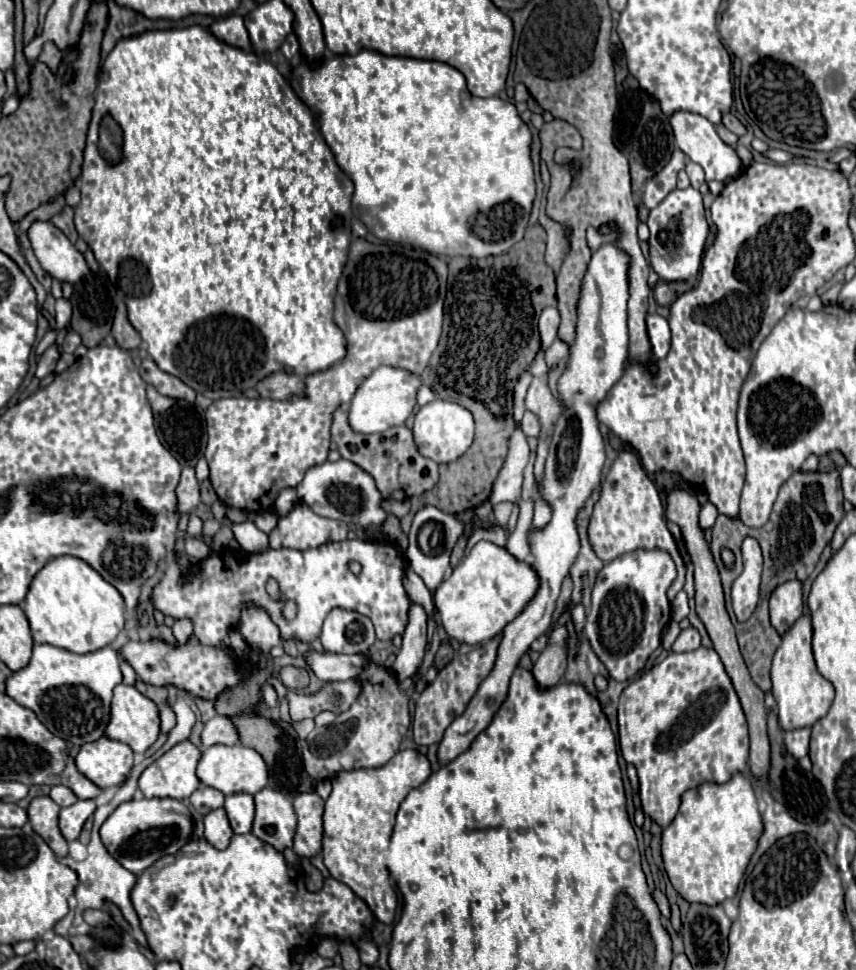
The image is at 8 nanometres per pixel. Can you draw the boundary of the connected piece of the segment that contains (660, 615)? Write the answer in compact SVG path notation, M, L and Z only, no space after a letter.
M658 549L624 553L606 563L598 573L584 633L612 679L628 681L636 677L644 669L646 659L660 647L662 631L670 621L666 591L674 579L676 567L670 555Z

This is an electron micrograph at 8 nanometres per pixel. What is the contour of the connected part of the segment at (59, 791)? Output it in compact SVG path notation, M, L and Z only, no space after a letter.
M54 785L52 791L50 791L50 799L54 803L58 803L60 807L68 807L68 805L78 801L78 797L68 787L64 787L64 785Z

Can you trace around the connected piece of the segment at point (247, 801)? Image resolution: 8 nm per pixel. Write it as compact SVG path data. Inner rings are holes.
M234 793L226 797L224 809L228 813L230 827L234 833L248 833L254 821L254 799L248 793Z

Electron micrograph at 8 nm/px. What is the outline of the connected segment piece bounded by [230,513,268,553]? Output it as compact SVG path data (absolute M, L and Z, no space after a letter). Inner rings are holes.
M250 513L248 521L246 523L238 523L238 525L230 525L234 535L236 535L236 541L240 543L240 547L248 553L260 553L260 551L266 551L268 549L268 535L262 533L256 525L254 525L254 515L256 513Z

